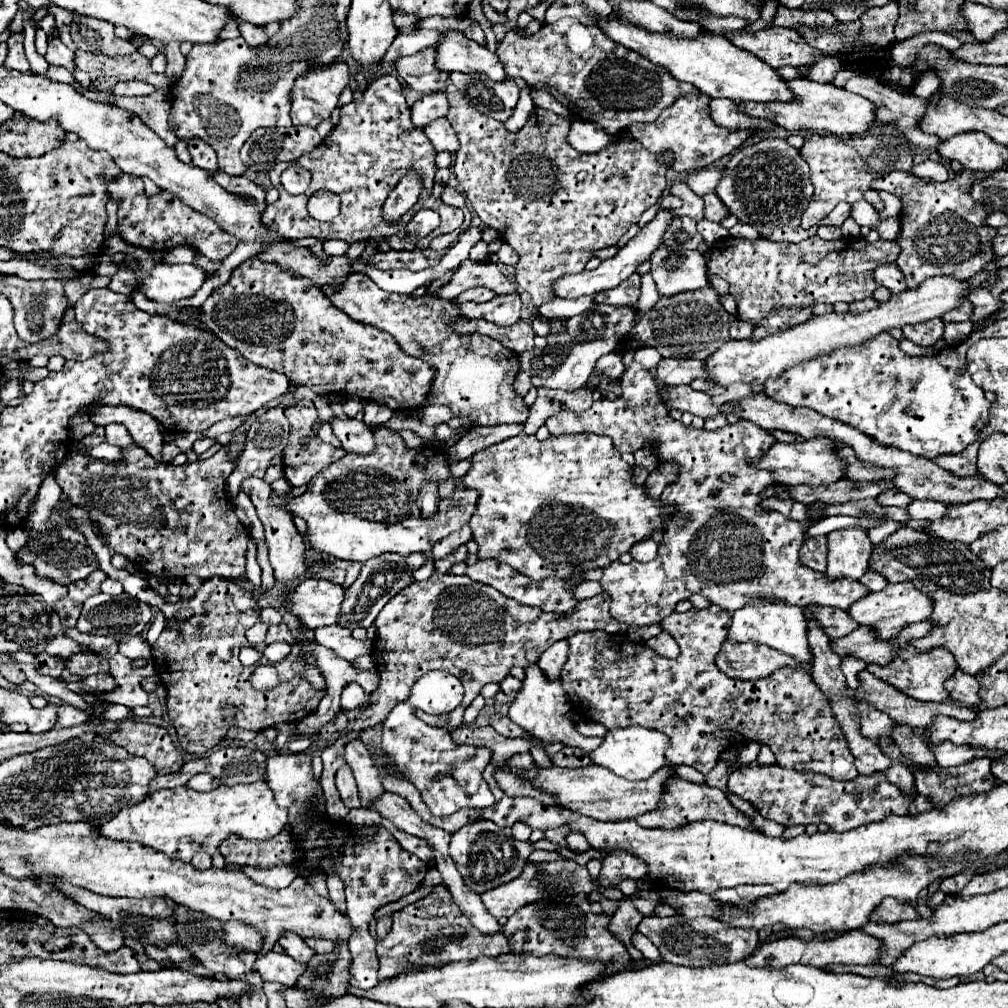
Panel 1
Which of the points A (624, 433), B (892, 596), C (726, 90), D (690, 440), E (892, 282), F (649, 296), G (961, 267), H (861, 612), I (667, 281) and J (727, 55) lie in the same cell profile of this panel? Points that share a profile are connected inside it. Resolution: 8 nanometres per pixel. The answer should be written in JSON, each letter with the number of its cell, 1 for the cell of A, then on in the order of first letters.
{"A":1,"B":2,"C":3,"D":1,"E":4,"F":5,"G":6,"H":2,"I":7,"J":3}

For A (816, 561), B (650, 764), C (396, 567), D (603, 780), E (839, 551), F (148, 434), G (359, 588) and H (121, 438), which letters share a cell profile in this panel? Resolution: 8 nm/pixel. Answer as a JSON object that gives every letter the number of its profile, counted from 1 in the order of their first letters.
{"A":1,"B":2,"C":3,"D":4,"E":5,"F":6,"G":3,"H":7}

